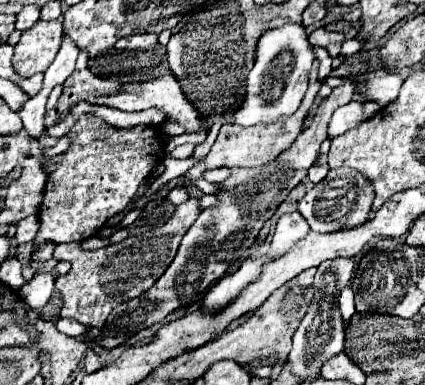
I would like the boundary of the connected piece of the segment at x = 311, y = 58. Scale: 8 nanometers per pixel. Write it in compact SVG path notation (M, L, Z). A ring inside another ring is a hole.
M287 22L281 28L265 32L257 44L257 62L247 76L247 96L241 110L216 116L208 136L209 134L213 136L215 130L220 130L225 122L233 122L239 126L255 126L261 122L273 122L281 116L291 116L299 108L307 92L309 86L307 76L311 72L313 62L315 62L315 52L307 40L307 32L303 24Z

